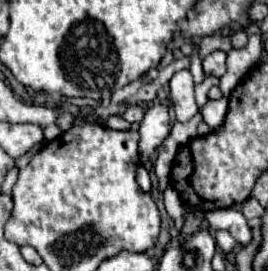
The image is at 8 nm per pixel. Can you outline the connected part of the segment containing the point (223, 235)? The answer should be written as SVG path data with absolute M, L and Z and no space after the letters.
M216 231L214 233L214 239L216 239L216 245L222 249L222 251L232 251L236 247L236 241L230 237L228 231Z

